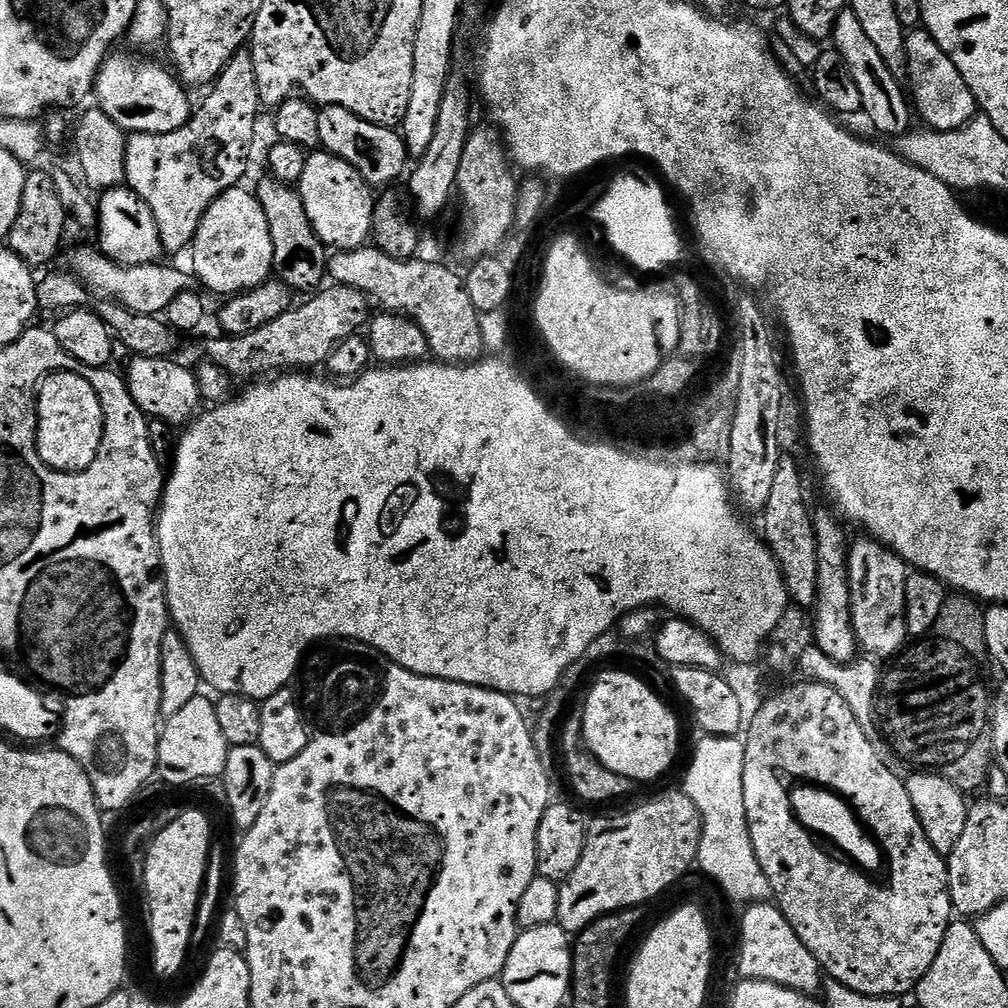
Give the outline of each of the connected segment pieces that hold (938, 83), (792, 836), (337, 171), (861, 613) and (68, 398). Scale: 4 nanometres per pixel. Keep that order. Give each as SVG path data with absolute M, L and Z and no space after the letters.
M917 26L906 35L906 62L908 63L907 91L917 117L924 119L927 127L935 132L958 130L969 124L978 114L978 105L970 86L958 74L958 66L938 46L935 38L928 33L927 28Z
M803 682L793 688L784 688L777 696L769 695L754 717L753 725L746 734L745 774L742 775L742 787L745 790L746 818L749 822L750 842L754 846L757 862L762 866L766 878L772 887L771 899L780 913L794 926L794 934L802 938L806 950L814 954L825 973L832 975L835 983L846 986L858 994L867 996L895 996L915 993L918 982L930 970L931 963L938 956L942 946L942 938L946 938L946 930L954 919L954 909L950 890L948 889L948 862L941 856L926 838L922 830L922 822L914 810L914 802L910 802L908 785L899 780L887 768L885 757L878 755L870 738L858 726L858 718L846 706L842 694L838 694L828 684Z
M327 150L313 151L306 162L306 170L302 170L298 191L321 244L333 244L333 249L341 250L360 248L369 243L376 200L373 189L350 162Z
M861 536L849 547L848 556L848 585L851 588L851 620L855 630L856 641L869 655L881 658L894 652L901 651L900 646L908 638L908 624L905 622L906 582L910 575L907 561L901 559L899 553L889 548L883 541L873 537Z
M51 372L36 395L36 449L39 457L59 472L85 472L94 462L104 438L104 414L97 391L77 372Z

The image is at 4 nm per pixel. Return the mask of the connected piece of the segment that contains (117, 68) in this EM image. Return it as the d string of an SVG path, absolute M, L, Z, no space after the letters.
M111 53L96 78L94 94L99 107L131 134L172 133L188 124L194 111L183 83L156 62L135 62L128 54Z

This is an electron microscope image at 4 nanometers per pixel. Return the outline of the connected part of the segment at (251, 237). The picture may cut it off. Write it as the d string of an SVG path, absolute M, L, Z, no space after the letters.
M237 186L226 190L206 210L202 222L198 226L196 236L190 245L192 252L191 271L195 279L200 280L212 292L217 292L220 298L235 296L237 292L247 292L249 288L256 288L265 284L273 275L274 242L270 238L270 226L266 222L266 214L260 205L260 199L255 191L247 192L244 186Z

